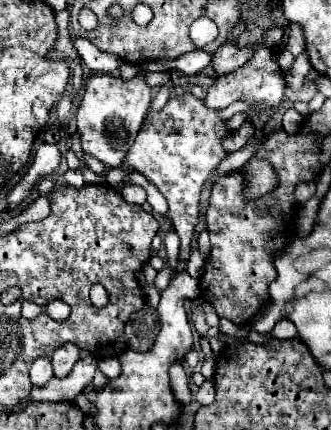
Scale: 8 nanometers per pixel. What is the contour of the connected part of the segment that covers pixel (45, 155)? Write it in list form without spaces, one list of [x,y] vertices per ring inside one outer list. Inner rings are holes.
[[[41,144],[39,150],[35,152],[35,160],[33,160],[29,172],[25,174],[25,182],[33,184],[39,176],[53,174],[59,168],[61,158],[63,158],[63,154],[55,144]]]

